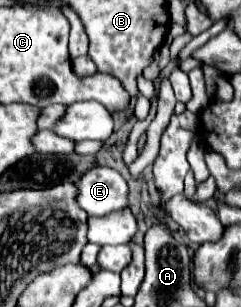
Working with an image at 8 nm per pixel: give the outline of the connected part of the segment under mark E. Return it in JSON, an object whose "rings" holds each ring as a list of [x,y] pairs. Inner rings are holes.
{"rings":[[[91,168],[77,182],[77,188],[77,202],[89,216],[105,216],[129,208],[129,186],[113,168]]]}

